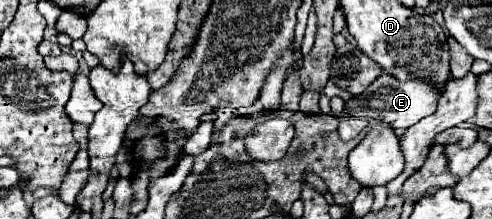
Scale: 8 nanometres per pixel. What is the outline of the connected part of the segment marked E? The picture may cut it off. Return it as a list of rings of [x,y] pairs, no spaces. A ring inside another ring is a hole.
[[[381,74],[361,96],[353,98],[345,104],[345,110],[351,112],[355,118],[373,118],[383,124],[389,124],[393,130],[405,130],[407,126],[415,124],[417,120],[433,114],[439,102],[443,86],[437,86],[429,80],[405,80],[399,82],[391,74]]]

